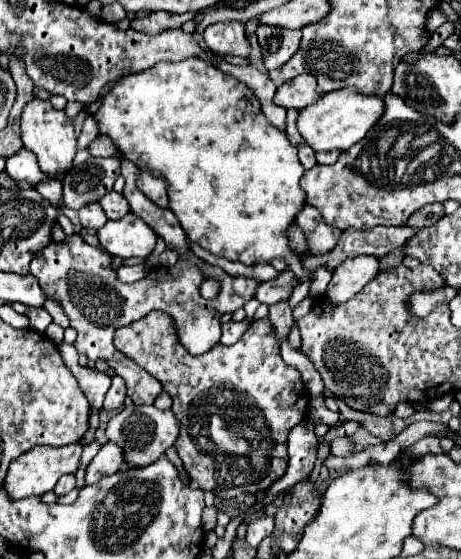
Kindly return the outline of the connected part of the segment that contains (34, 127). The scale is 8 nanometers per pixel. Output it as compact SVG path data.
M38 97L30 101L22 111L22 143L28 151L38 157L40 171L46 175L66 173L72 167L72 159L76 155L76 135L72 121L66 117L64 111L52 109L50 101L40 101Z

